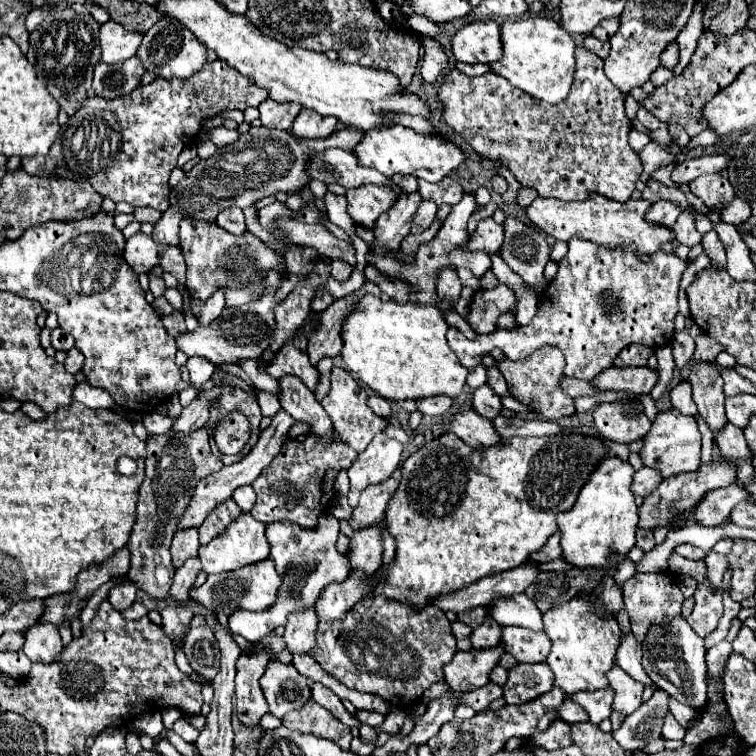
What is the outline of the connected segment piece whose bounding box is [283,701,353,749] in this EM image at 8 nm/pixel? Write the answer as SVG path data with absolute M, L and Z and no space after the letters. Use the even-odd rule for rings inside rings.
M315 701L307 703L307 707L303 707L299 711L287 713L283 717L283 725L291 727L295 731L303 731L303 733L331 739L331 741L339 743L339 747L343 747L343 749L349 749L351 739L353 739L351 729L345 727L339 719L335 719L331 715L331 711L323 709Z

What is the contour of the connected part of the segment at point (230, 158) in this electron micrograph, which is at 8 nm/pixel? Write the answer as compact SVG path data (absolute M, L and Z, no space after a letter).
M253 127L249 133L241 135L239 141L217 149L217 153L205 161L199 161L183 181L171 189L171 207L163 213L159 223L155 223L153 239L163 245L179 245L179 223L181 219L197 219L213 223L217 213L227 207L247 207L261 197L275 195L277 191L293 193L297 187L309 183L303 175L303 163L311 151L323 151L323 147L339 147L353 151L363 133L359 129L343 127L327 139L299 139L287 131L271 131L267 127Z

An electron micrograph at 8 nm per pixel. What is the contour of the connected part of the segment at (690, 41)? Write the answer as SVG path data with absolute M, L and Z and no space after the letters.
M697 3L695 9L693 9L691 19L687 21L687 27L679 33L677 43L679 43L679 47L681 47L681 59L679 59L677 67L673 69L675 75L679 75L679 73L687 67L687 63L689 63L689 59L691 59L695 47L697 47L697 39L699 39L701 33L703 33L703 15L705 15L703 5Z

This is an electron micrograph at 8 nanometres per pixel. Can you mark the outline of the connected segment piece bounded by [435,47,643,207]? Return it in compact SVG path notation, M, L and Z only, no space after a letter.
M577 47L575 51L575 79L571 85L571 91L567 99L563 99L557 105L539 103L537 99L531 99L529 95L523 95L523 91L515 91L505 79L499 79L499 75L485 73L481 77L469 77L457 69L451 69L435 99L443 103L443 119L445 123L461 135L479 155L489 155L489 159L499 159L509 167L509 171L515 175L515 179L523 185L519 191L517 203L521 207L527 207L535 199L535 191L541 197L557 197L557 199L587 199L589 193L599 193L607 199L615 201L627 201L631 193L635 191L635 183L643 171L643 165L639 161L639 155L629 147L627 135L631 131L631 121L625 115L625 93L621 93L603 73L603 59L599 59L595 53L587 51L585 47Z

